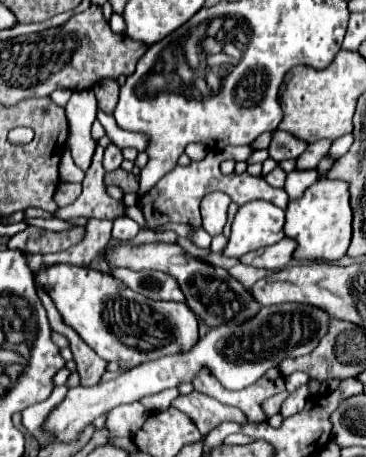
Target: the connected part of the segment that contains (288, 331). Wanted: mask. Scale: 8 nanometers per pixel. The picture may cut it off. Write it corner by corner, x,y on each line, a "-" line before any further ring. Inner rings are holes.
281,303
261,307
261,311
249,319
249,323
241,323
241,327
209,327
209,331
199,337
197,345
193,345
189,351
141,363
95,387
69,389
61,407
55,407
47,417
45,429
53,431
57,441
77,439
89,423
93,423
103,413
109,413
113,407
135,403
147,395
155,395
169,387
179,387
181,383
191,383
203,367
207,367
225,389
245,389
247,385
253,385
257,379
261,379
261,375
265,375
269,369
279,369
283,359
301,357
313,351
323,339
329,327
329,319
331,317
325,311
319,311
319,307

